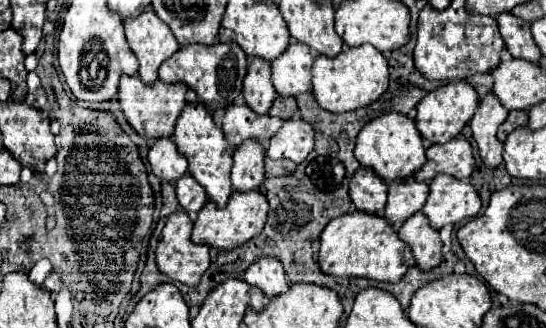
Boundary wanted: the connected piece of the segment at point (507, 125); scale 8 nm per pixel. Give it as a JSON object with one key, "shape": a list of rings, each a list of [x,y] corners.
{"shape":[[[511,110],[509,112],[509,116],[507,116],[507,120],[501,124],[501,128],[499,128],[499,136],[501,136],[501,140],[509,134],[509,132],[513,132],[517,126],[525,126],[527,124],[527,110]]]}

